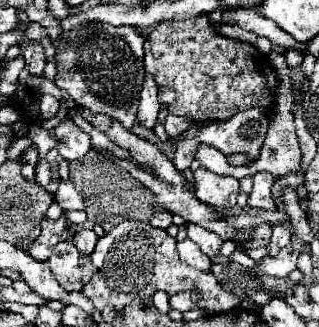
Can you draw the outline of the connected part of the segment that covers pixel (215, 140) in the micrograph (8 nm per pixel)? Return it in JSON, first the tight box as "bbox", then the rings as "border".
{"bbox":[198,108,270,162],"border":[[[260,108],[238,112],[228,122],[212,122],[198,132],[198,140],[212,144],[222,154],[244,154],[250,162],[258,160],[270,118]]]}

